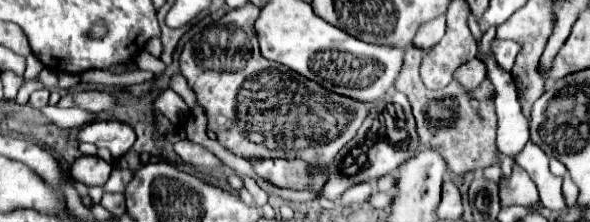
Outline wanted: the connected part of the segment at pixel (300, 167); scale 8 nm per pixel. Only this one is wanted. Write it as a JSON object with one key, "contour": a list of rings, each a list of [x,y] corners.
{"contour":[[[271,158],[271,160],[259,160],[251,162],[253,170],[273,182],[275,186],[281,188],[291,188],[291,190],[311,190],[319,194],[321,186],[325,184],[327,172],[321,174],[307,174],[305,162],[297,160],[281,160],[281,158]]]}

